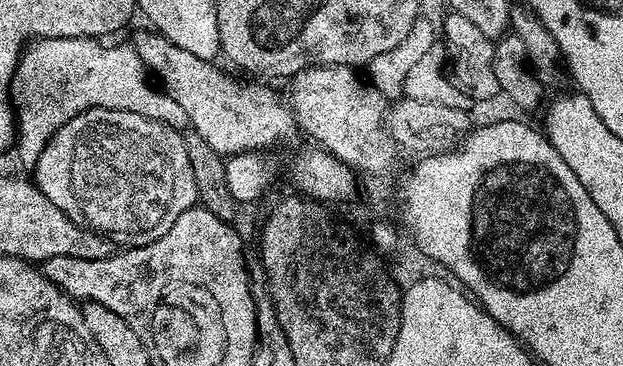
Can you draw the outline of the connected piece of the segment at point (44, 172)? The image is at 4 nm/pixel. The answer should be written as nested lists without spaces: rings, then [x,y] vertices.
[[[89,108],[76,114],[46,143],[32,172],[33,183],[52,206],[123,249],[156,242],[184,210],[198,204],[185,135],[128,110]]]

